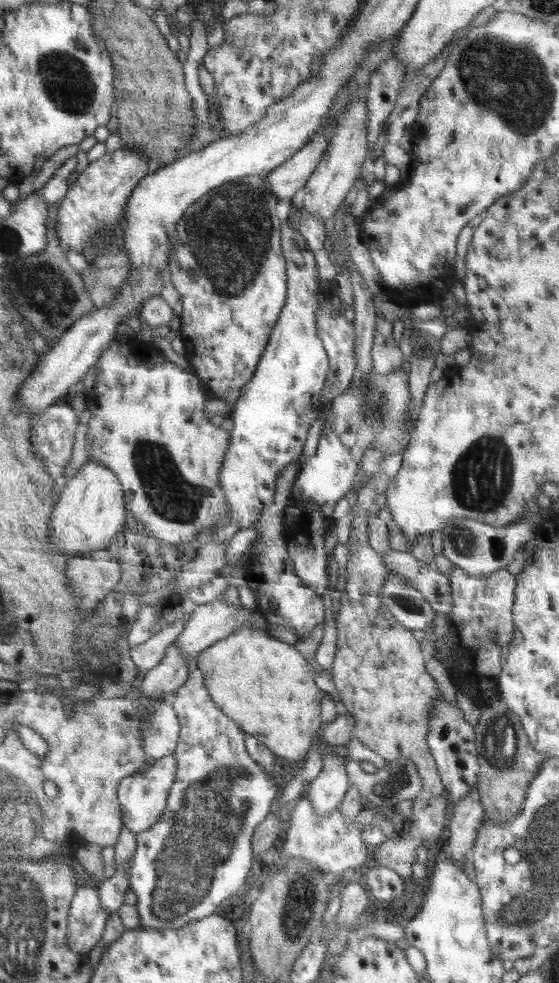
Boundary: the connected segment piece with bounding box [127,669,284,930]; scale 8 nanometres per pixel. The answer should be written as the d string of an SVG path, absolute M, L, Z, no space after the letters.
M198 669L189 672L186 685L182 685L176 691L176 694L171 698L171 703L180 722L179 739L173 752L177 764L174 782L170 786L167 803L163 815L158 819L158 822L143 833L139 832L136 835L136 850L132 855L130 870L127 870L129 890L132 890L137 898L136 908L140 915L140 929L177 929L188 925L189 922L200 921L201 918L208 917L209 914L212 914L226 900L226 896L236 894L240 890L240 886L244 884L244 880L246 880L246 876L250 872L250 866L252 866L254 830L270 814L270 804L272 804L272 800L274 800L278 789L284 788L278 786L276 783L278 782L278 778L272 774L267 774L259 764L254 762L248 748L245 746L245 732L212 701L204 685L204 677L202 677L202 673Z

